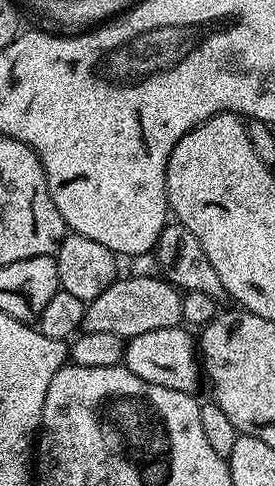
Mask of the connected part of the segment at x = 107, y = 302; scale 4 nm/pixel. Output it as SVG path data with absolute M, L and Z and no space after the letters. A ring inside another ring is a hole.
M119 276L100 296L86 303L82 330L85 332L112 332L129 340L140 332L156 332L156 328L172 328L182 322L182 294L161 276Z

